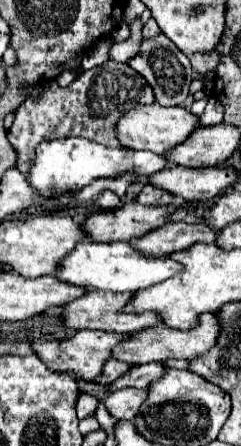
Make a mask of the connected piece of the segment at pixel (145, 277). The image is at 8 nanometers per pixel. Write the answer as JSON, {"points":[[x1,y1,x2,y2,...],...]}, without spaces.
{"points":[[82,240,76,244,64,260,58,264,56,278,74,286,82,286,86,290,110,290,110,292,136,292,142,288,150,288,152,284,158,284,176,272,180,272,182,266,166,256,152,256,146,258,140,252,136,252,126,242,110,242,110,244,96,244,90,240]]}

